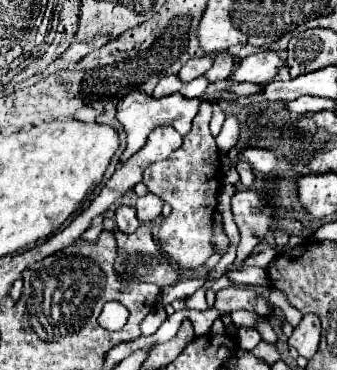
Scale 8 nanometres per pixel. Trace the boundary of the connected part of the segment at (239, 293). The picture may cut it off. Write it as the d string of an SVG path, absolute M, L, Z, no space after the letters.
M228 287L228 289L222 289L216 293L214 309L218 309L220 313L228 313L228 311L236 311L236 309L248 309L248 311L256 311L256 313L266 317L270 311L270 305L262 297L256 297L256 293L250 289Z

